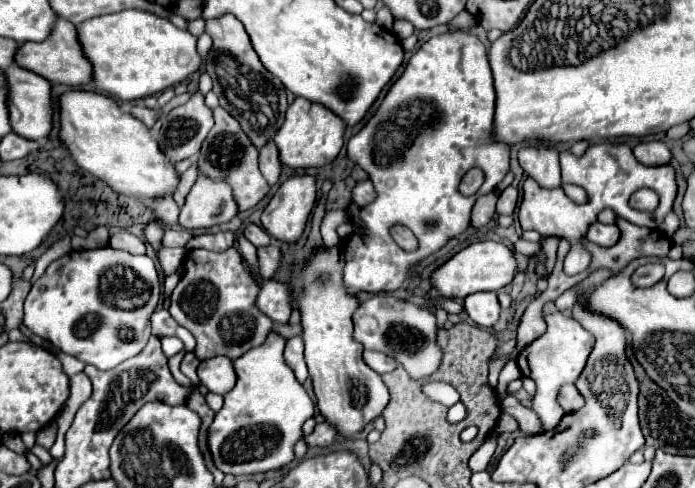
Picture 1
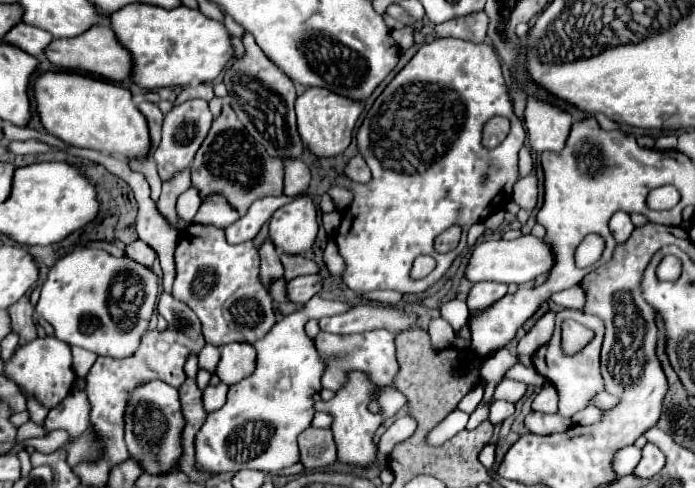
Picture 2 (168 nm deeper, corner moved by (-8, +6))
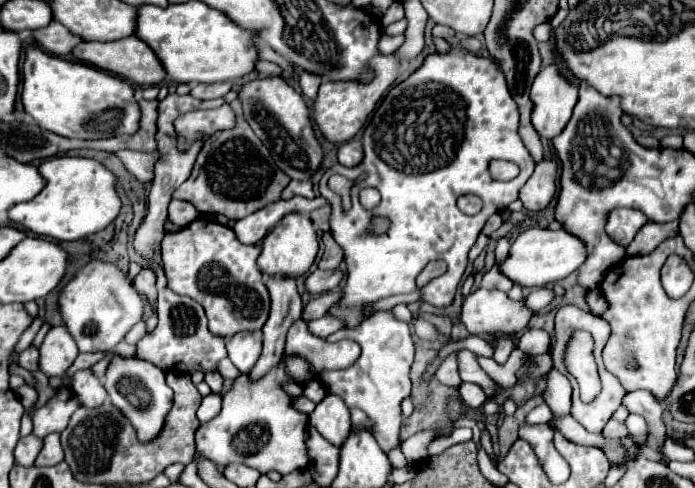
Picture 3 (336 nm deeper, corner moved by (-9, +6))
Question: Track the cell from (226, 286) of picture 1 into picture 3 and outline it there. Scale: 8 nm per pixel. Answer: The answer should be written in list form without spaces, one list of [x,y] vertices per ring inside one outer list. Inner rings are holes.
[[[196,218],[186,228],[168,232],[162,240],[162,260],[170,290],[194,298],[206,310],[210,330],[222,338],[232,338],[242,330],[260,330],[268,318],[270,298],[256,264],[258,256],[258,246],[238,242],[232,228],[206,218]]]

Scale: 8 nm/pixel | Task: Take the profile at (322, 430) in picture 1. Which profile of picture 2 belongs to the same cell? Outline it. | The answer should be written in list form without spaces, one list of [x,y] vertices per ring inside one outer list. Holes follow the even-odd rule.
[[[313,426],[301,432],[299,450],[301,450],[301,462],[309,470],[325,468],[337,458],[337,448],[331,430],[321,430]]]

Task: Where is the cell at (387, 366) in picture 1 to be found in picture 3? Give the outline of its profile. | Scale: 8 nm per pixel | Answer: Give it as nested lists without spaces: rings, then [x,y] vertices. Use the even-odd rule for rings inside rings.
[[[382,310],[366,318],[354,330],[334,332],[330,338],[326,338],[326,342],[338,342],[344,338],[350,338],[360,344],[362,348],[360,358],[346,370],[326,370],[326,374],[320,374],[318,380],[330,394],[340,396],[348,408],[360,408],[366,412],[368,420],[372,422],[372,428],[368,432],[374,434],[380,448],[388,454],[390,450],[400,446],[400,426],[402,426],[400,404],[406,396],[410,396],[408,372],[414,360],[414,342],[410,336],[410,324],[396,320],[392,310]]]

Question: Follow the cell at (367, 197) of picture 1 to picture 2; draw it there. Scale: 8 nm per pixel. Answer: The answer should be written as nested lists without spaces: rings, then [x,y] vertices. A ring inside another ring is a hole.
[[[359,154],[349,160],[345,174],[347,174],[347,178],[351,178],[353,182],[359,182],[359,184],[367,184],[371,180],[371,170],[369,170],[367,162],[363,160],[363,156],[359,156]]]

